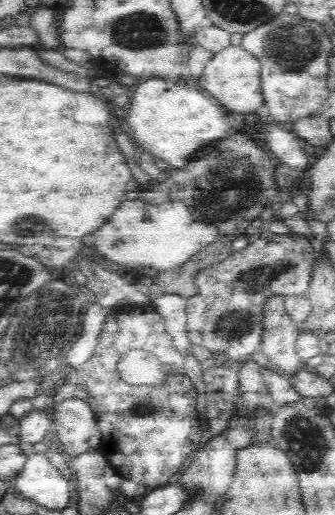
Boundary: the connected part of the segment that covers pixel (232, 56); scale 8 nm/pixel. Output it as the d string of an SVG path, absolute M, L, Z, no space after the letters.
M230 44L214 54L194 83L201 90L215 97L228 113L255 114L258 108L264 105L260 87L259 61L253 57L253 54L247 53L242 45Z

